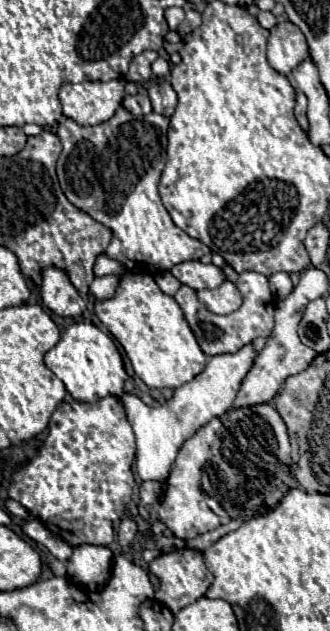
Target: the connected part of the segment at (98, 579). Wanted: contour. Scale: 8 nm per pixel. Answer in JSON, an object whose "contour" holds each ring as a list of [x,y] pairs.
{"contour":[[[78,545],[68,559],[68,577],[74,583],[80,583],[84,587],[100,589],[106,583],[106,577],[110,575],[110,559],[106,559],[106,549],[98,549],[96,545]]]}

